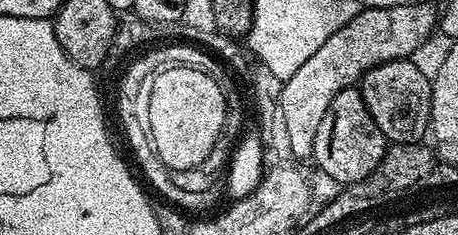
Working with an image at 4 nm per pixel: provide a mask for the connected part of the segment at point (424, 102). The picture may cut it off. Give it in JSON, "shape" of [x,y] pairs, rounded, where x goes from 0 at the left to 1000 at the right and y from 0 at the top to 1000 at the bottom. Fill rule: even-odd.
{"shape":[[[889,247],[884,255],[858,255],[856,264],[838,264],[836,272],[821,277],[819,289],[803,298],[797,315],[793,315],[790,336],[786,345],[786,387],[790,396],[790,413],[795,417],[795,451],[803,451],[803,485],[812,485],[812,519],[821,519],[821,536],[830,536],[830,553],[836,570],[843,574],[845,600],[854,617],[858,613],[908,613],[915,609],[924,591],[921,574],[932,574],[937,536],[939,536],[939,349],[941,328],[937,319],[930,323],[919,306],[917,294],[904,277],[906,260],[902,251]]]}

